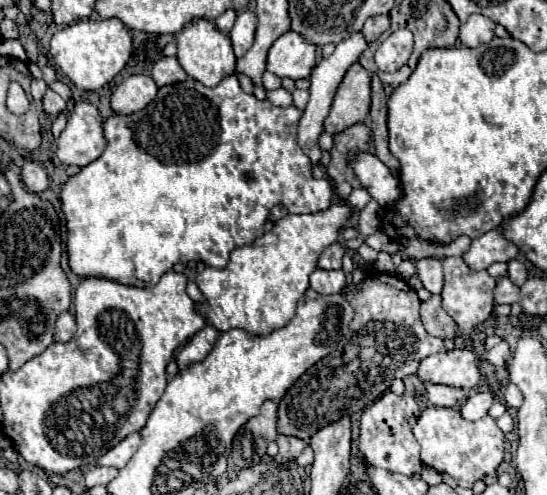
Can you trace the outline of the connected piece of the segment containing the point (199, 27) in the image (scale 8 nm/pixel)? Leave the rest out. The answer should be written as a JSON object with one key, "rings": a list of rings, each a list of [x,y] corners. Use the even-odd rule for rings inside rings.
{"rings":[[[199,18],[193,20],[191,24],[187,24],[179,34],[177,34],[177,60],[183,66],[183,70],[187,72],[187,76],[191,76],[193,80],[205,84],[205,86],[217,86],[225,76],[235,72],[235,54],[233,54],[233,46],[231,40],[225,32],[219,32],[219,28],[215,28],[215,24],[211,20]]]}

